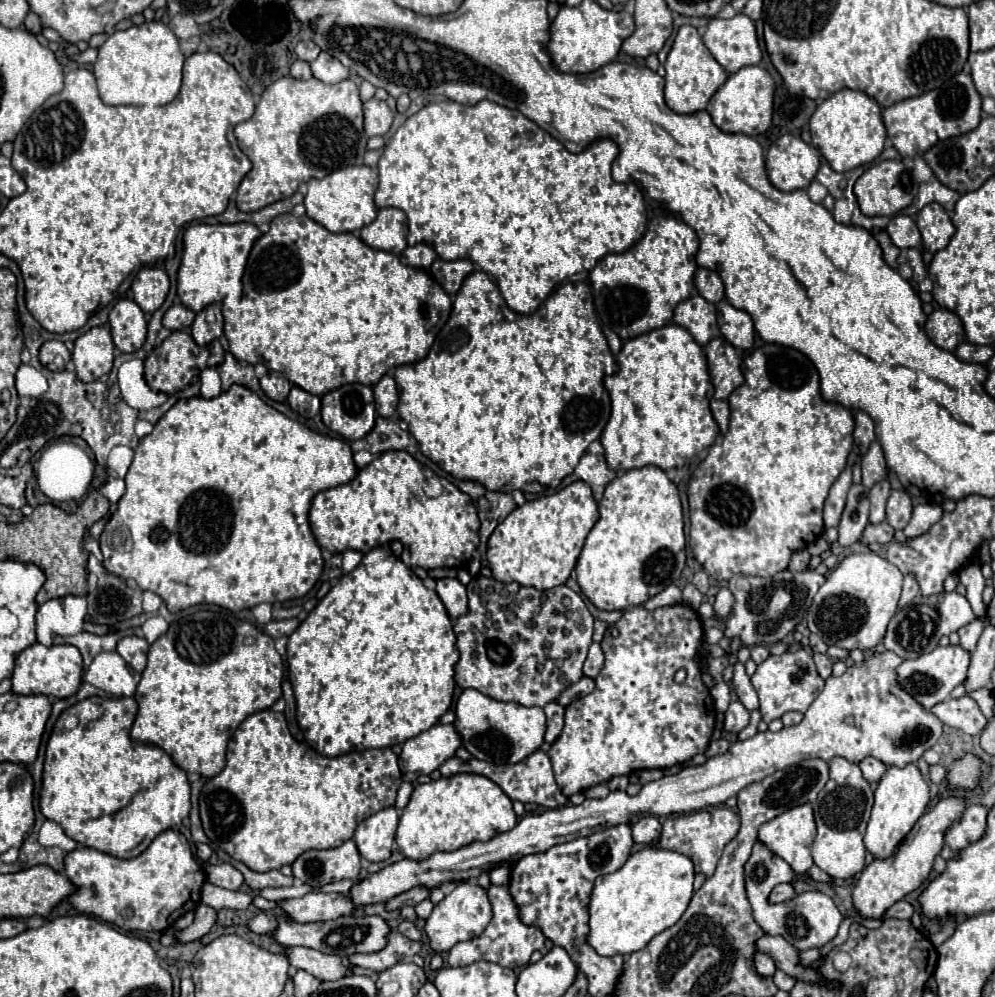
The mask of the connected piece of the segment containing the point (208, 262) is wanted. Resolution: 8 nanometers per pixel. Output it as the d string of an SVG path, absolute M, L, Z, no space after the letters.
M199 222L184 231L184 255L178 269L178 297L194 313L210 303L220 303L226 295L242 295L242 273L248 253L260 231L252 223L209 225Z

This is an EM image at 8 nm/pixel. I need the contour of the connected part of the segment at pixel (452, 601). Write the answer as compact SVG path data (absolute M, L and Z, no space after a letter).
M458 579L436 581L436 593L442 599L442 603L444 603L444 607L452 619L456 619L468 611L466 587Z

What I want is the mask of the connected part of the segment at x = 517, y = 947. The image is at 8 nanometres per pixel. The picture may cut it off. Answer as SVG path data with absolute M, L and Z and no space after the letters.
M490 885L488 897L490 897L492 911L494 911L490 925L484 929L482 935L474 937L470 941L462 941L450 949L450 953L448 953L448 965L450 967L464 967L464 965L472 965L476 961L492 961L492 963L498 963L502 967L518 969L518 967L528 965L532 951L544 947L544 941L546 941L544 933L536 925L526 925L520 919L518 905L510 897L508 885Z

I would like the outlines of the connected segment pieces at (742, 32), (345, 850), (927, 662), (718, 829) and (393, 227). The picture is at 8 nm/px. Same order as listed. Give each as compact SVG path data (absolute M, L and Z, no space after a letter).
M738 13L732 19L714 17L702 39L726 73L736 73L746 65L758 65L762 59L754 23L744 13Z
M346 841L336 849L306 851L292 865L294 877L312 887L332 881L356 879L360 873L360 853L354 841Z
M948 645L948 647L936 647L930 653L924 653L916 659L904 659L898 667L898 685L906 689L924 709L930 709L936 703L942 703L948 699L952 689L966 679L966 671L970 665L970 653L964 651L960 645Z
M718 807L714 811L696 811L696 813L686 813L686 815L674 815L662 823L662 835L654 847L670 849L670 851L690 857L694 863L694 871L710 877L716 869L722 849L726 847L726 843L730 843L736 837L738 827L740 827L740 819L728 807Z
M396 207L378 209L378 217L360 231L360 237L366 245L390 253L402 253L406 249L406 235L406 213L402 213L402 209Z

